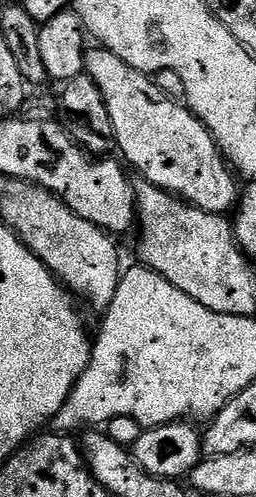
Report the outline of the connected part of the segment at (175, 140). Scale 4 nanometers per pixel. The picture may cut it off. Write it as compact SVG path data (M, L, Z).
M101 46L91 47L87 51L85 75L90 76L92 82L96 82L96 86L100 88L100 94L104 94L104 106L108 106L108 118L112 118L114 143L117 151L122 151L121 159L131 169L134 167L145 183L154 184L160 190L177 196L191 208L199 208L204 212L226 214L229 213L229 208L231 211L237 205L240 199L240 184L238 188L239 181L235 173L227 164L225 156L218 151L218 143L213 134L185 103L177 104L164 89L157 88L150 81L153 79L147 73L128 66L128 62L116 58L116 54Z

